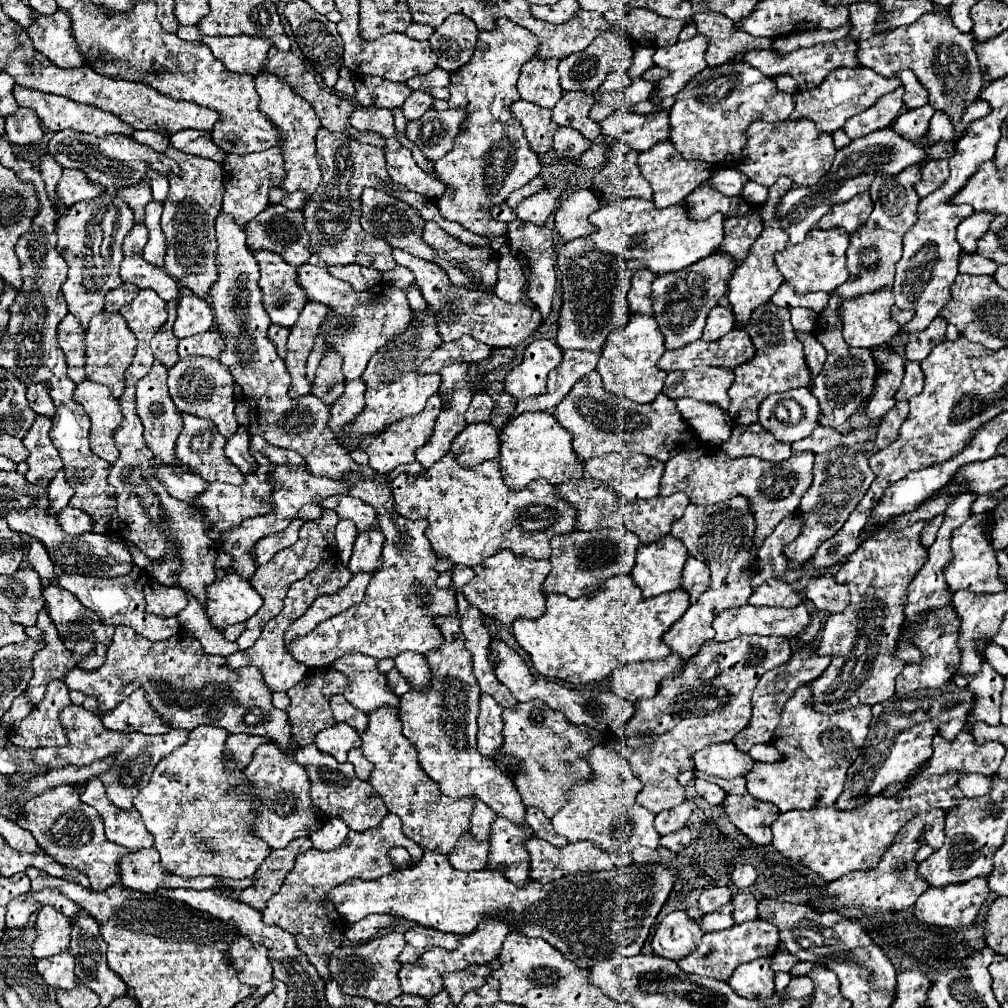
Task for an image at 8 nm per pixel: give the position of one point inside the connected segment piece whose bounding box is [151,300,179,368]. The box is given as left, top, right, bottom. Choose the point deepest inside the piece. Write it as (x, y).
(164, 344)

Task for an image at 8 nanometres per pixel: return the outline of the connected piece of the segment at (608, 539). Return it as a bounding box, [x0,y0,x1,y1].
[543,530,639,598]

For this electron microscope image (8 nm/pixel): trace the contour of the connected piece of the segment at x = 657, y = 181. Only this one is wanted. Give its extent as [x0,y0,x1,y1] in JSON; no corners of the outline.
[639,142,711,208]

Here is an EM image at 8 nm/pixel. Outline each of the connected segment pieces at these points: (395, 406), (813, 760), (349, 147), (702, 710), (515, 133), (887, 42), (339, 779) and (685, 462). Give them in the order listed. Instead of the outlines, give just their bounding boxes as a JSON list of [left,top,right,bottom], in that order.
[[339,306,443,450],[745,682,871,812],[305,128,403,272],[609,636,789,782],[433,20,541,238],[849,2,983,124],[287,744,387,832],[659,444,815,550]]

